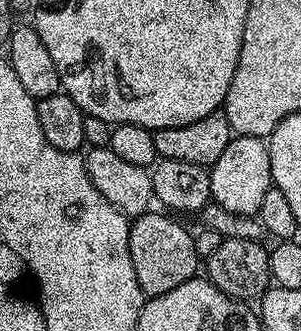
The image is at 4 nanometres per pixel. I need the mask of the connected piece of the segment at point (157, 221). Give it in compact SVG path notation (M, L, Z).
M164 211L156 212L143 213L128 227L130 259L134 262L134 275L138 275L138 287L142 287L145 298L166 295L166 291L174 291L178 283L186 283L198 273L193 234L188 233L186 226L179 225L175 216Z

